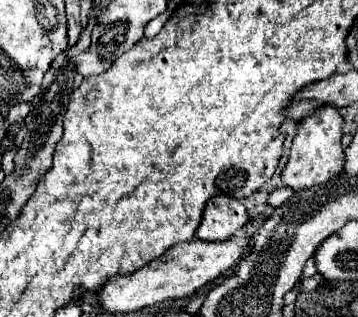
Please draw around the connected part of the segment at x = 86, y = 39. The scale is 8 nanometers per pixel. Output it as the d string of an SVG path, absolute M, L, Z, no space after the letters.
M96 16L92 17L87 25L85 30L82 31L77 43L74 47L68 52L67 61L71 59L71 57L75 57L80 53L87 51L90 48L91 44L91 31L94 29L94 25L96 25Z

